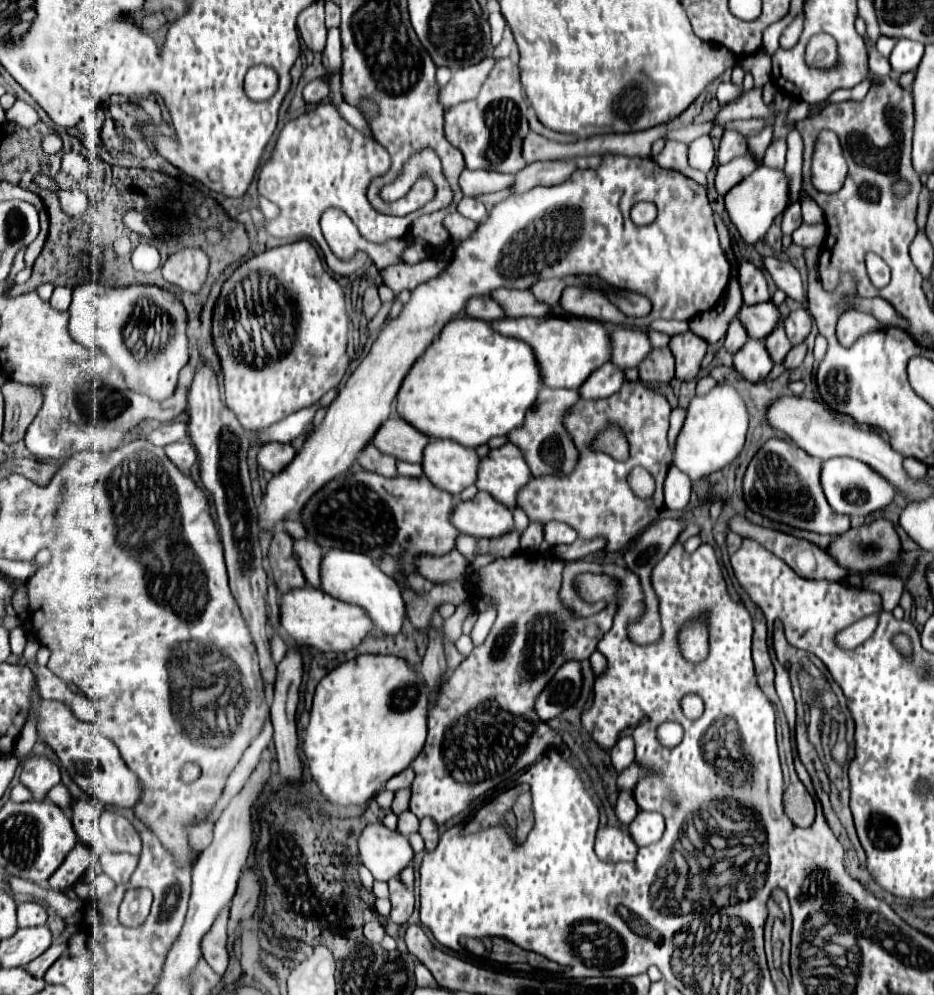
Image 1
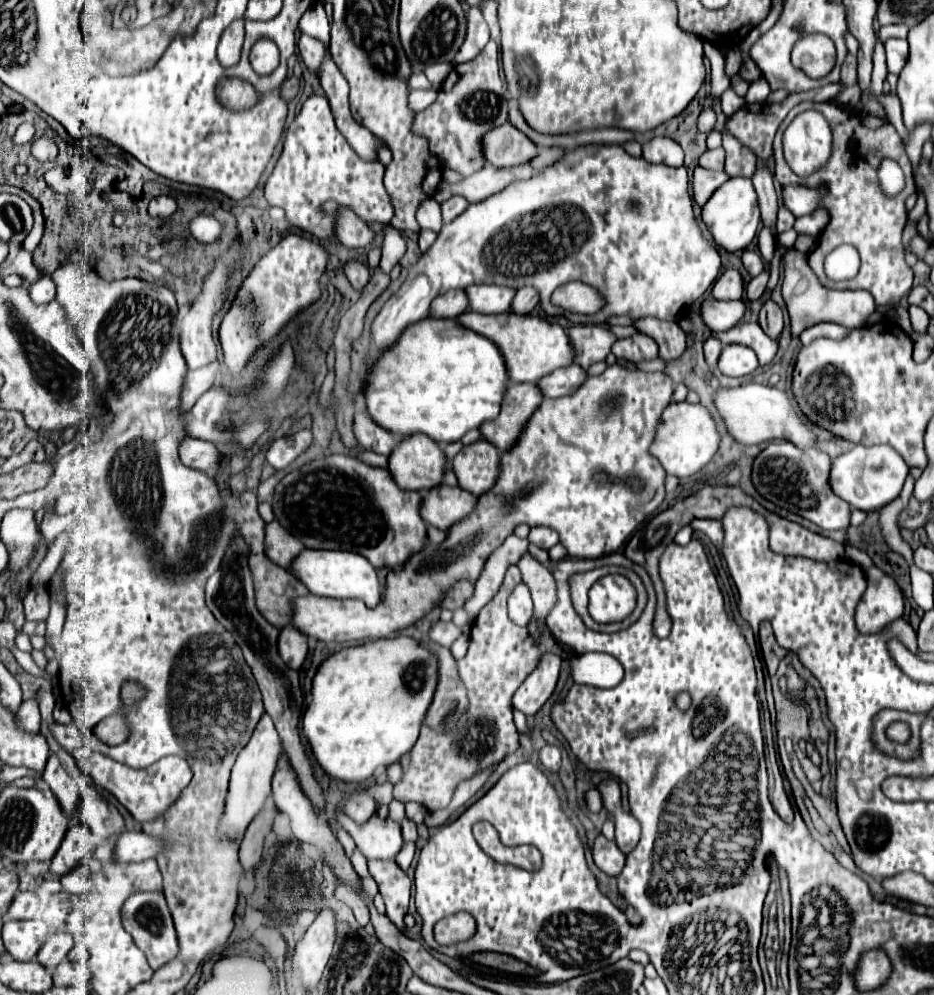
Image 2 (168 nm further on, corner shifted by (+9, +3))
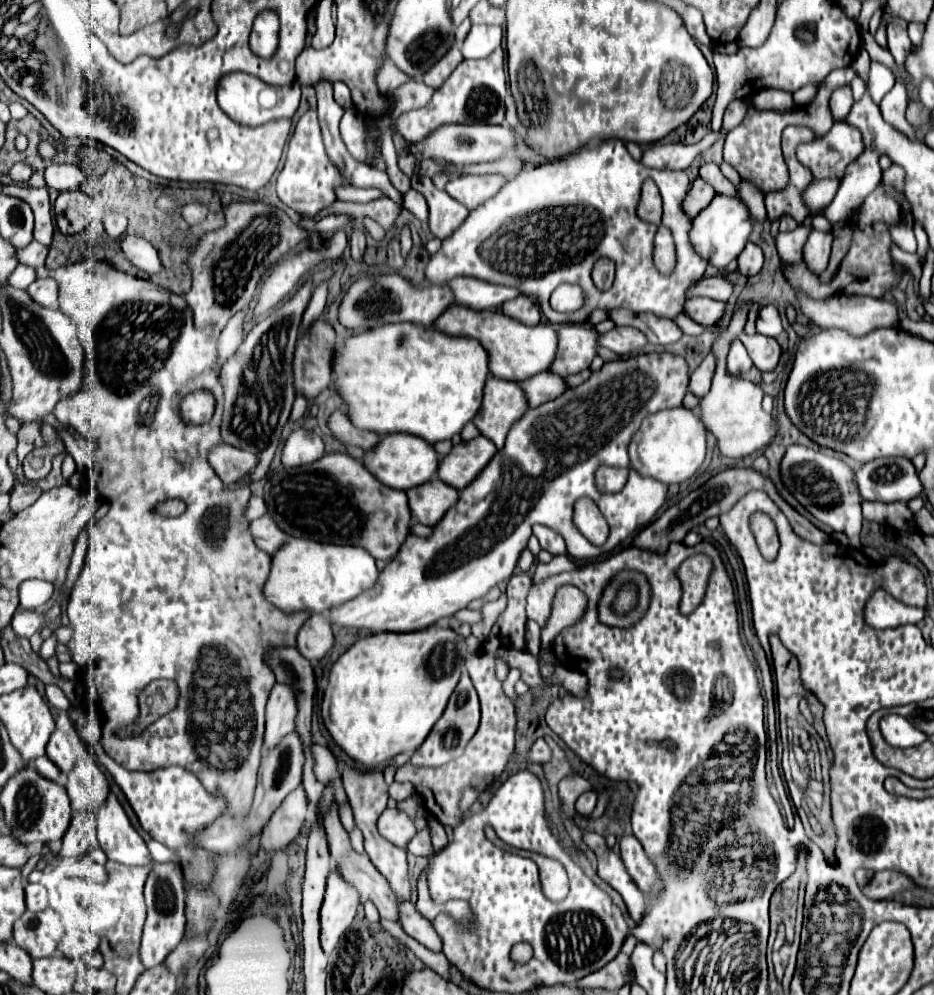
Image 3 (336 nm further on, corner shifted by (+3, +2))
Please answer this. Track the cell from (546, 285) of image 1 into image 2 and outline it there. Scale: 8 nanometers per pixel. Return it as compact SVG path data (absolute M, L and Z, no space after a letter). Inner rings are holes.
M522 287L516 291L516 297L514 297L514 303L512 303L512 311L514 313L520 313L520 315L526 315L530 311L534 311L534 307L540 303L540 295L534 287Z

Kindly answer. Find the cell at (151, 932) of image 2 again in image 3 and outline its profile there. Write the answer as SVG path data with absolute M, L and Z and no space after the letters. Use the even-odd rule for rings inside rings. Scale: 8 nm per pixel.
M172 862L154 864L148 874L144 886L148 916L146 916L142 946L140 946L140 960L146 968L158 966L168 956L168 952L172 952L178 946L178 942L184 936L184 884L182 882L184 880L182 880L180 866Z

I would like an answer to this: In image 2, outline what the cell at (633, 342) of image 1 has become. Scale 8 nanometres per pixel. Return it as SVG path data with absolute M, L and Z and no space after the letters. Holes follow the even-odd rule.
M572 325L570 335L574 339L574 363L588 369L598 361L606 361L612 345L618 337L602 325Z

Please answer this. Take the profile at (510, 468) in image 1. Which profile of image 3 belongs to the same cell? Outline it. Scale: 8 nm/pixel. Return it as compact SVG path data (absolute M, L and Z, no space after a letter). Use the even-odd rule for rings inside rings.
M484 436L454 444L450 454L446 454L438 464L436 474L444 484L462 490L480 474L480 470L490 462L494 454L496 446Z

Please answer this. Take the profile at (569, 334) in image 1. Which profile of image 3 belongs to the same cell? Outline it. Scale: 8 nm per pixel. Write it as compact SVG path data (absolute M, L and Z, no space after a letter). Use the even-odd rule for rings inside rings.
M452 302L446 308L446 312L442 316L438 316L434 326L436 326L436 330L450 334L450 336L466 336L466 338L480 340L480 344L488 352L490 374L504 378L504 380L514 380L514 382L526 380L528 376L534 376L536 372L548 370L548 366L554 360L556 344L558 344L556 330L552 326L544 326L544 324L526 326L526 324L520 324L520 322L508 318L500 310L478 312L472 308L464 308L462 304L456 304L456 302Z

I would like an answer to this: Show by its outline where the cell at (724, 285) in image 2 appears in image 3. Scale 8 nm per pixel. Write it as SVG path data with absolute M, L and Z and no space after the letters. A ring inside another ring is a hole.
M724 274L712 276L712 278L702 278L696 284L692 284L686 292L686 298L694 298L694 296L706 296L712 300L722 300L726 302L732 294L732 284L730 280L726 280Z

